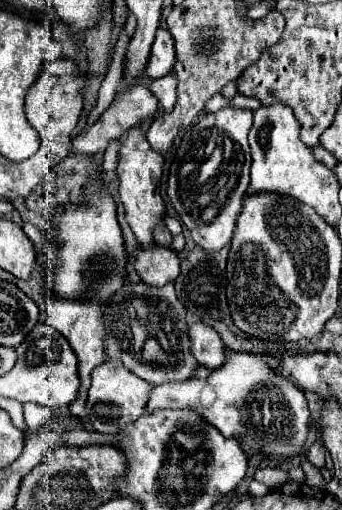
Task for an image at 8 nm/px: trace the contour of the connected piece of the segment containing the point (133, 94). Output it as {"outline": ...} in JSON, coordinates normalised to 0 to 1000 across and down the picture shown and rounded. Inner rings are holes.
{"outline":[[[392,167],[374,171],[368,178],[339,182],[333,198],[322,202],[322,210],[287,229],[287,237],[275,245],[263,245],[263,253],[228,261],[211,273],[211,300],[240,300],[240,304],[281,304],[281,300],[304,300],[304,292],[316,288],[322,273],[345,273],[351,261],[374,257],[392,245],[415,245],[421,233],[444,229],[456,222],[456,190],[439,182],[439,175],[427,167]]]}

